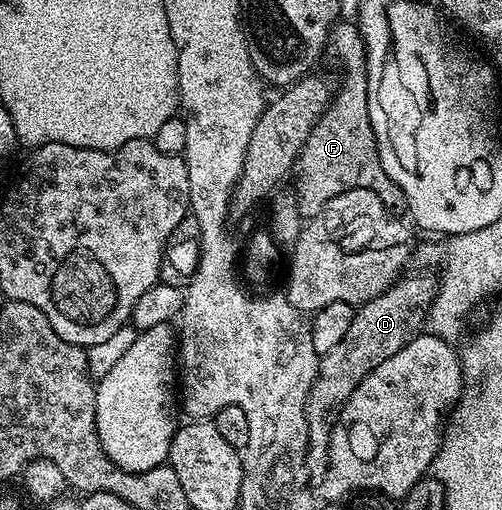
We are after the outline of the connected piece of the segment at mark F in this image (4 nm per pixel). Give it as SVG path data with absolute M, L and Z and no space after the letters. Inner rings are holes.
M339 20L330 27L328 54L342 65L342 83L339 86L337 83L329 108L320 115L314 131L308 136L306 147L298 153L296 169L292 174L292 190L298 200L298 211L303 216L318 214L328 200L352 188L368 188L376 192L376 196L380 196L386 209L391 212L405 211L404 192L396 188L388 172L384 172L384 164L380 164L376 136L368 116L366 45L353 21Z

